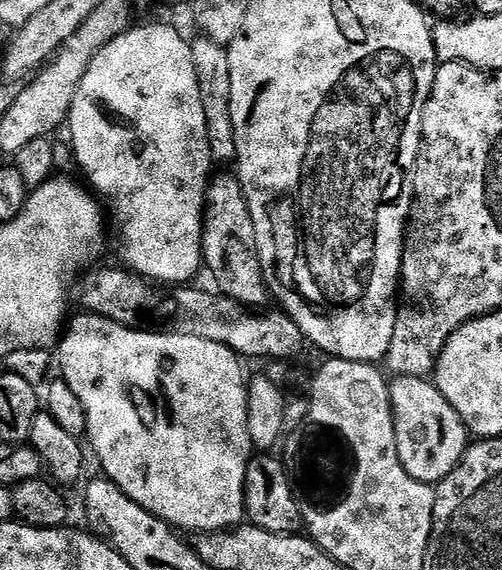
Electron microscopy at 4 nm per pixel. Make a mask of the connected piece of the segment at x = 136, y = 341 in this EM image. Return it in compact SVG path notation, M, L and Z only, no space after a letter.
M99 315L73 316L62 340L58 352L64 356L63 381L68 384L70 391L82 399L82 407L86 407L88 419L87 440L92 440L92 449L100 460L103 476L112 481L134 503L150 511L158 519L162 519L177 531L189 529L195 535L222 533L232 531L245 520L244 488L246 487L246 471L248 463L254 456L250 427L248 426L248 391L249 378L244 378L241 358L222 343L210 343L210 339L193 339L187 335L166 335L153 333L143 327L131 329L125 325L114 323Z

